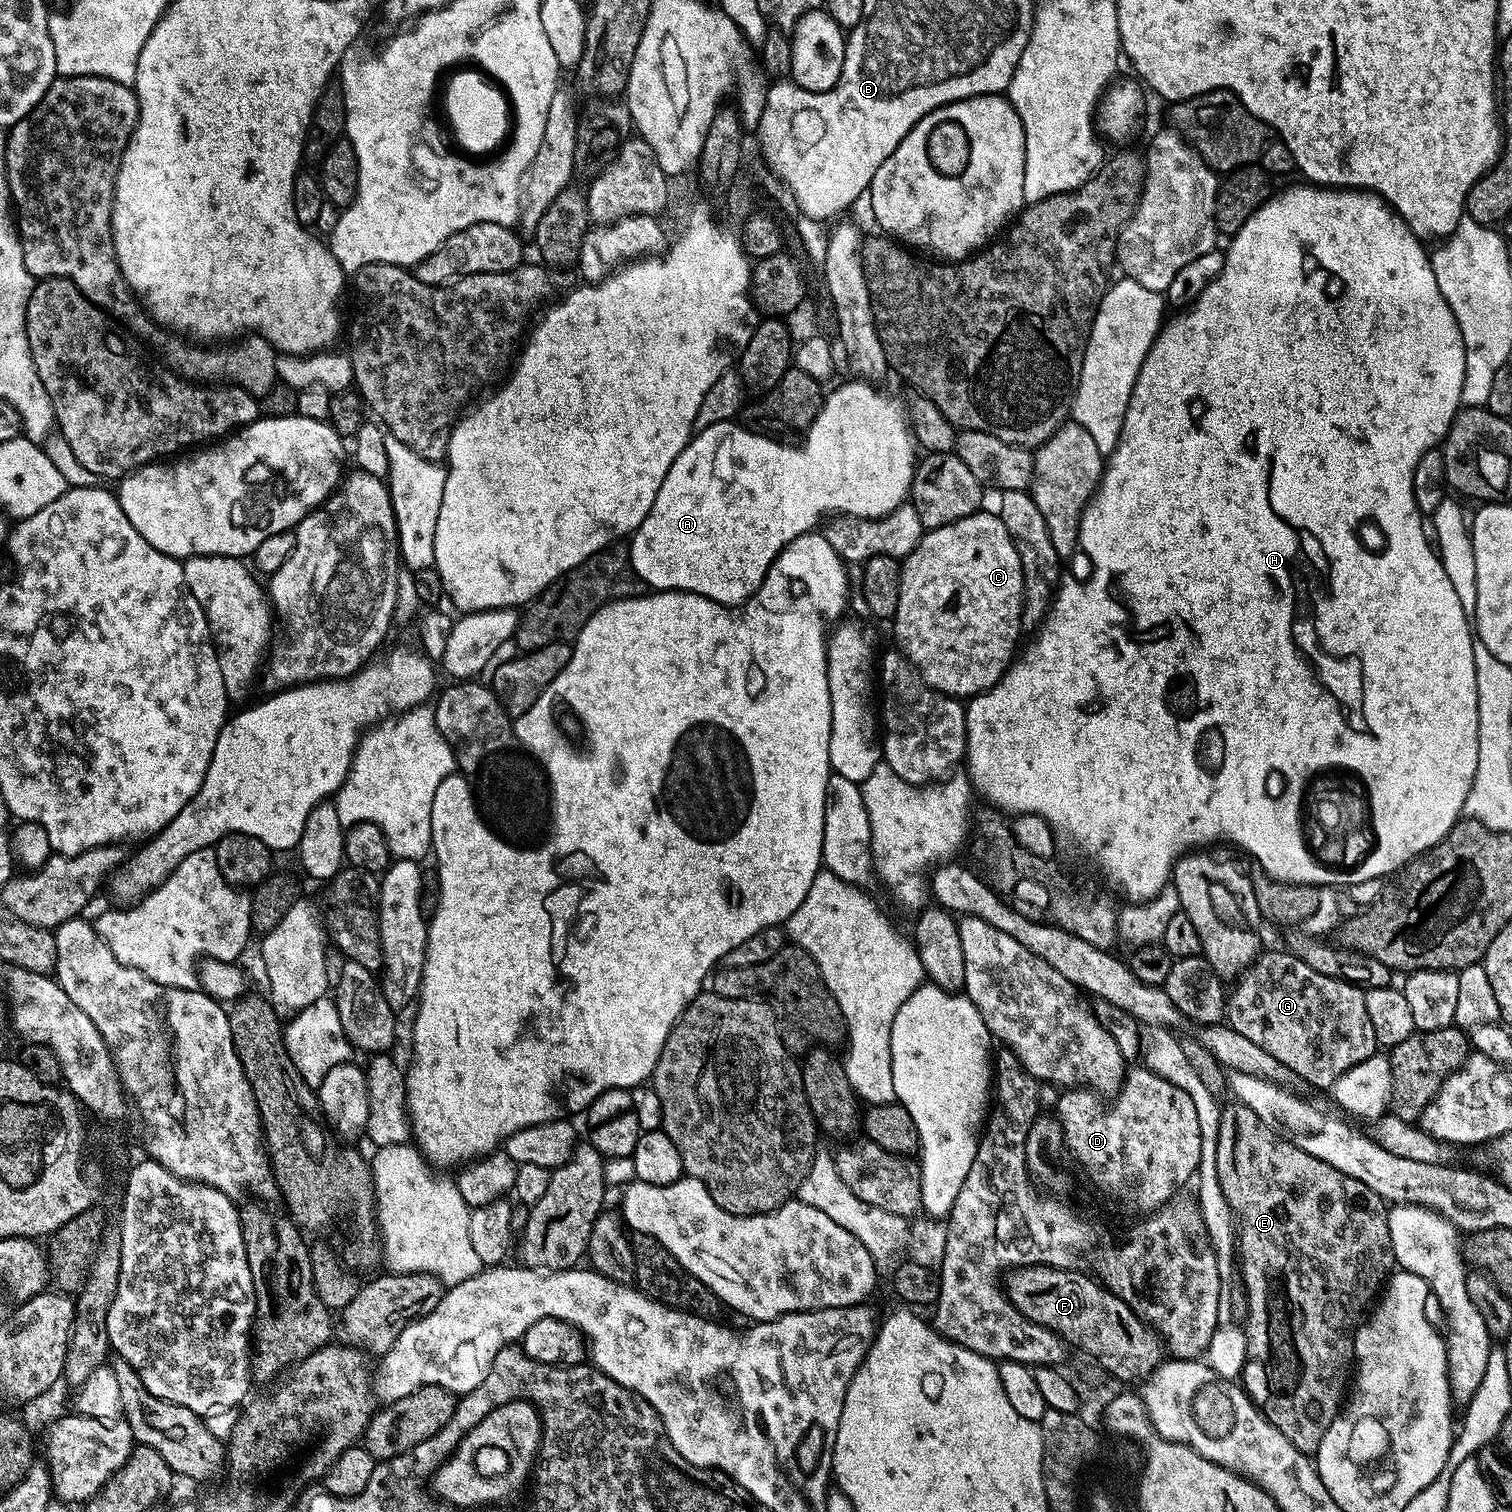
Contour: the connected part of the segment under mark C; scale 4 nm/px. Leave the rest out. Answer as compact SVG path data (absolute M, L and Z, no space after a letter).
M987 510L975 512L973 516L962 518L953 524L947 524L941 528L925 531L920 544L913 552L902 560L900 569L900 593L898 594L898 610L894 617L896 624L896 640L899 651L906 657L909 665L914 669L921 681L932 691L941 696L953 698L971 698L1000 683L1004 673L1008 671L1017 655L1016 643L1020 640L1020 624L1024 620L1024 575L1022 574L1022 562L1018 558L1018 550L1001 522L999 515L992 516Z

